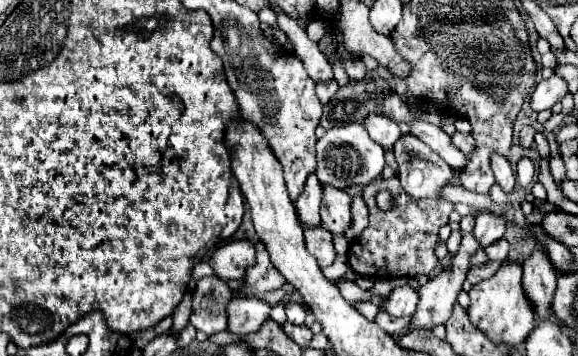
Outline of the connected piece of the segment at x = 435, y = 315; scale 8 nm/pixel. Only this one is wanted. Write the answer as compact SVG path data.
M462 234L462 242L458 252L452 256L452 266L440 270L436 276L432 276L422 288L420 288L420 304L418 310L410 322L410 326L426 326L426 328L434 328L436 324L444 324L446 318L450 318L450 310L458 298L458 294L462 292L462 284L466 280L468 270L472 268L470 258L476 254L476 250L480 250L480 242L474 238L474 234Z

